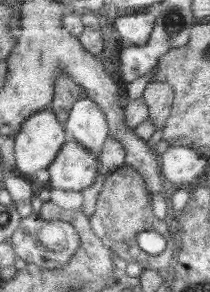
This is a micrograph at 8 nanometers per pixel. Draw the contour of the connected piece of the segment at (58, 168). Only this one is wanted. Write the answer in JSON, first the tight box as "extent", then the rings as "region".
{"extent":[47,140,101,191],"region":[[[76,140],[64,142],[47,169],[50,187],[64,191],[83,191],[101,173],[98,153],[85,149]]]}

